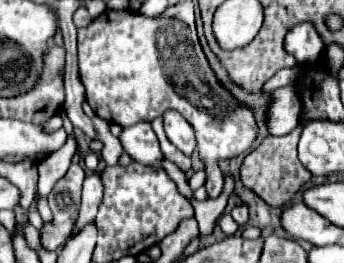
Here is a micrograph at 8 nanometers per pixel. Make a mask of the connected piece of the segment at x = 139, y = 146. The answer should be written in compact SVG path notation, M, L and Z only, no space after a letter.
M139 121L135 127L123 129L119 139L123 143L123 149L143 165L159 165L159 161L163 159L159 141L149 121Z

